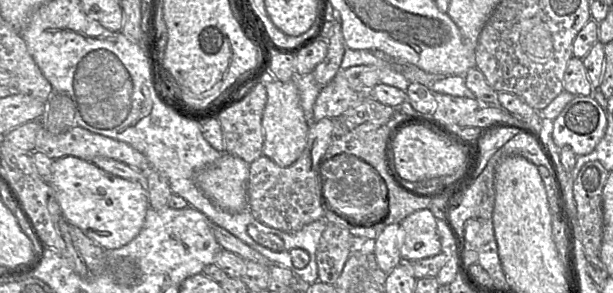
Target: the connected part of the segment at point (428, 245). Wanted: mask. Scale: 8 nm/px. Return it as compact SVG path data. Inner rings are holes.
M421 209L400 223L404 232L400 255L404 261L433 257L442 251L437 222L429 209Z

